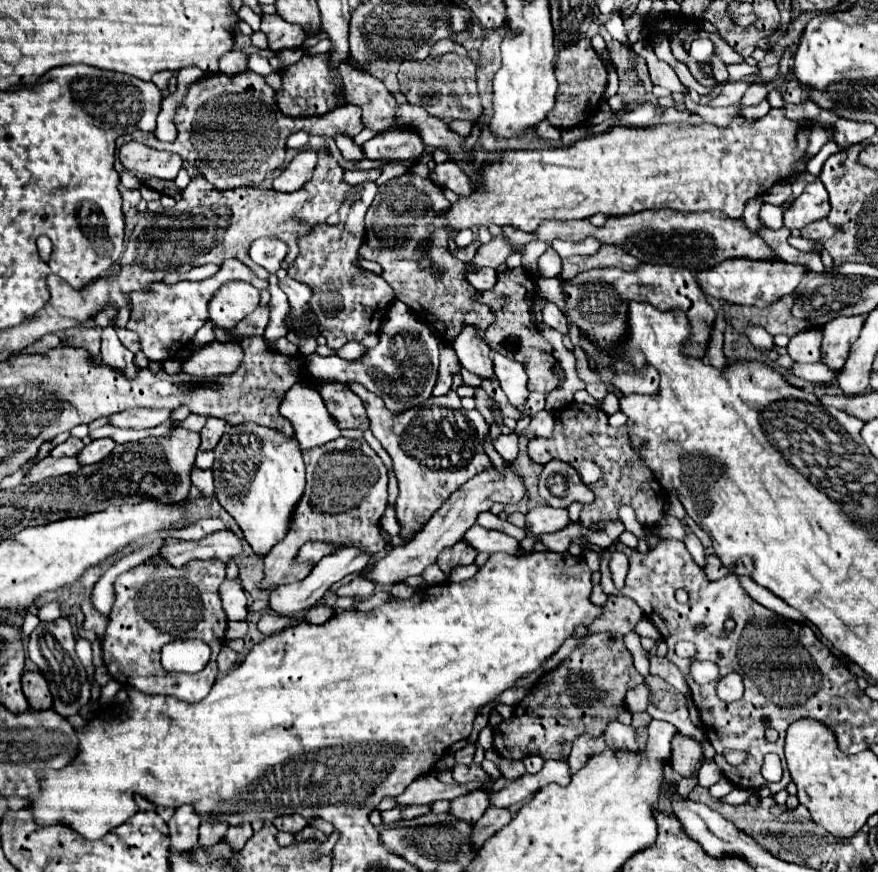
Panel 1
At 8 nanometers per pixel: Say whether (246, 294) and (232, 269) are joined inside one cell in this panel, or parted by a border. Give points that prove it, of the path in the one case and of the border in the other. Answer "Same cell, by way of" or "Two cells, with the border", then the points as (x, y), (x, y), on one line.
Two cells, with the border (208, 318), (209, 300), (226, 283), (230, 281), (248, 282), (260, 291)

